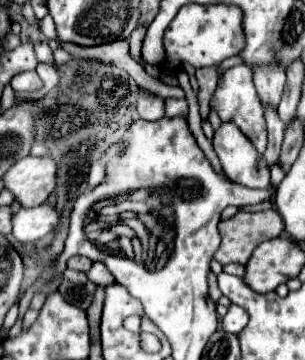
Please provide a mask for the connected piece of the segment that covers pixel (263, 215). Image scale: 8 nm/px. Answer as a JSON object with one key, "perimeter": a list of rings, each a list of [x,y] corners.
{"perimeter":[[[264,210],[254,214],[238,212],[230,220],[222,220],[218,228],[222,244],[216,250],[214,258],[220,264],[230,264],[230,262],[246,264],[260,242],[282,234],[284,224],[276,210]]]}

